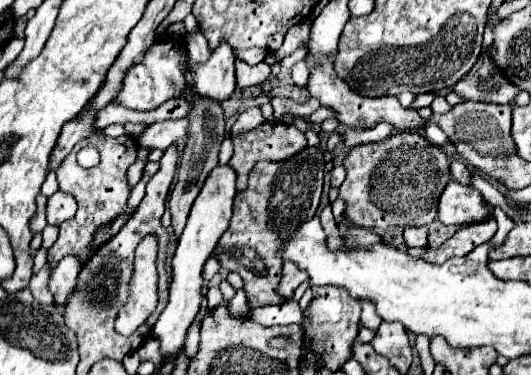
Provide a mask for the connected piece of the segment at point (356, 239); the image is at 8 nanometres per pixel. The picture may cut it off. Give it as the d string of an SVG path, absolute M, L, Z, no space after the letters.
M349 227L349 231L347 231L347 245L349 247L361 247L361 249L365 249L365 247L369 247L369 245L377 245L377 243L383 243L383 239L377 235L377 233L373 233L373 231L367 231L367 229L357 229L357 227Z

